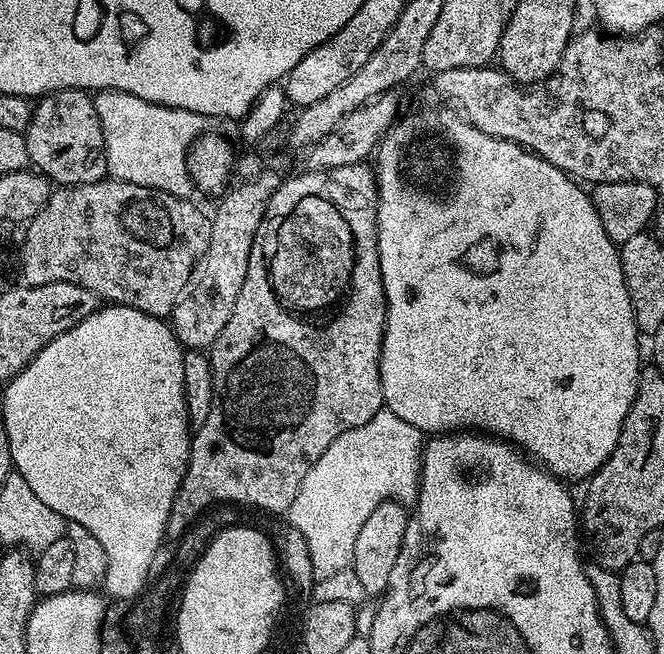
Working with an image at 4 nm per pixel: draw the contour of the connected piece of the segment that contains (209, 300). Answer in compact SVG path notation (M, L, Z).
M264 170L259 176L245 179L236 189L233 187L219 197L220 205L216 213L210 216L212 229L208 252L192 271L184 294L178 298L170 317L170 327L185 349L211 349L218 334L222 334L222 326L226 326L234 310L234 302L238 302L242 282L246 282L246 270L250 266L250 250L254 246L256 231L258 226L262 226L262 218L273 190L281 183L282 176Z

